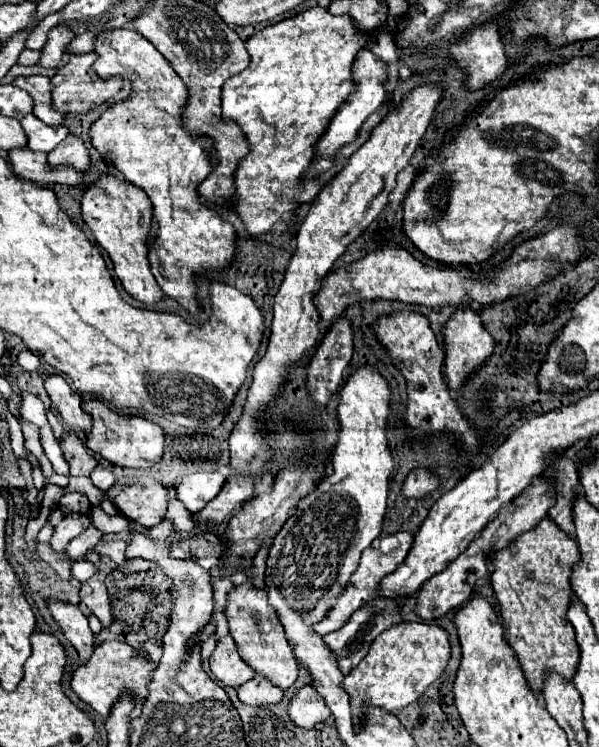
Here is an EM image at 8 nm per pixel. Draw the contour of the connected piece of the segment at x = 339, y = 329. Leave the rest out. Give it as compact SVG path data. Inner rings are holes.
M340 319L320 341L316 347L316 353L312 357L312 363L308 367L308 391L316 405L324 405L340 387L344 379L344 371L352 357L352 329L346 319Z

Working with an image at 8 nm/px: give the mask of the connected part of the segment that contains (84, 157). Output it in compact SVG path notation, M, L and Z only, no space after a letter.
M68 135L50 155L48 155L50 165L62 165L62 163L72 163L72 167L78 167L80 171L90 169L90 153L84 141L78 135Z

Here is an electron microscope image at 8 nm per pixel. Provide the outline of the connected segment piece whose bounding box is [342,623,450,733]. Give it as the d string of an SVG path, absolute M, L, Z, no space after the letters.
M398 623L378 635L368 655L342 681L342 689L350 695L354 731L364 727L368 707L380 707L388 713L398 713L412 701L422 697L426 687L434 683L446 669L450 659L450 643L446 631L430 623Z

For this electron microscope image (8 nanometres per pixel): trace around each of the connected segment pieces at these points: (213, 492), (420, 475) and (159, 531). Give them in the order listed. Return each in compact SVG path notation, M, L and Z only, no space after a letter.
M194 473L182 479L176 487L176 497L184 503L188 513L194 515L220 493L224 483L226 477L220 473Z
M414 469L404 485L402 485L402 493L406 497L424 497L426 493L434 491L438 487L438 479L434 475L430 475L426 469Z
M162 521L162 523L158 523L156 527L148 529L146 535L152 537L152 539L158 539L158 541L164 541L164 543L176 541L176 533L174 533L174 529L172 529L172 525L170 525L168 521Z

